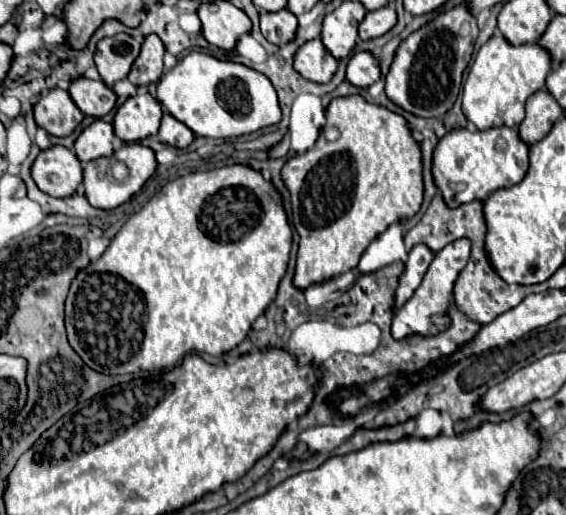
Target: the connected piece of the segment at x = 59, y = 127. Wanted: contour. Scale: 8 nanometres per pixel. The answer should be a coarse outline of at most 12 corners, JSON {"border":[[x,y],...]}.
{"border":[[51,88],[33,106],[37,126],[69,136],[83,120],[69,92]]}

